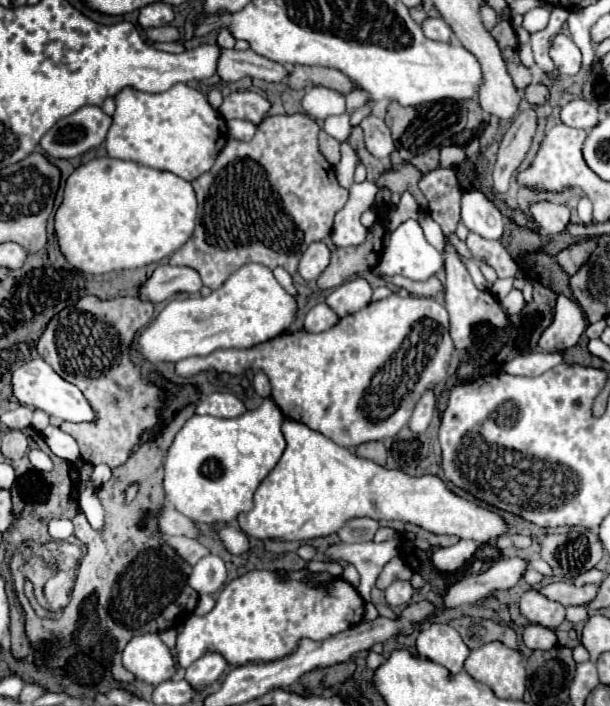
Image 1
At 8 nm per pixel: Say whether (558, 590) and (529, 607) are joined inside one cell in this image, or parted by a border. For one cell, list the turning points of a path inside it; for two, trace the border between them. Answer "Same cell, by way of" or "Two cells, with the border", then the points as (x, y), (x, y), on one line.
Two cells, with the border (535, 588), (535, 590), (540, 595), (543, 595), (544, 597), (551, 599), (552, 601), (557, 601), (558, 603), (562, 603), (562, 605), (567, 606)

